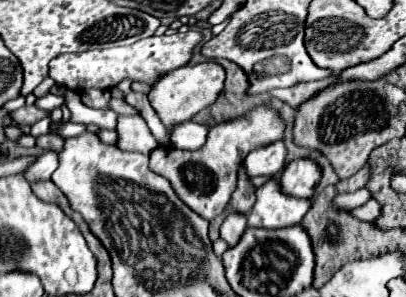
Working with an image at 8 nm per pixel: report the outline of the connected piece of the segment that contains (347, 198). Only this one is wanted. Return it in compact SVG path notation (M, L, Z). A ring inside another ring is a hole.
M359 189L359 191L355 191L355 193L343 193L343 195L339 195L339 197L335 197L335 203L341 207L341 209L355 209L355 207L359 207L359 205L363 205L365 201L369 201L371 199L371 191L369 189Z

